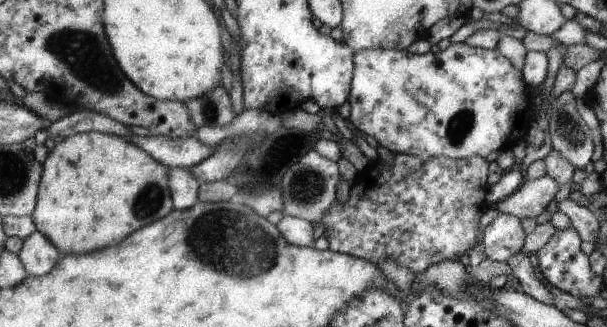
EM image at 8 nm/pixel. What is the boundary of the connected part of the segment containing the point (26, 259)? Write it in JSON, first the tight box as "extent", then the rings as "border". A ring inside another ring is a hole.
{"extent":[19,230,64,277],"border":[[[35,230],[23,241],[19,255],[28,274],[39,277],[47,274],[64,254],[44,234]]]}

